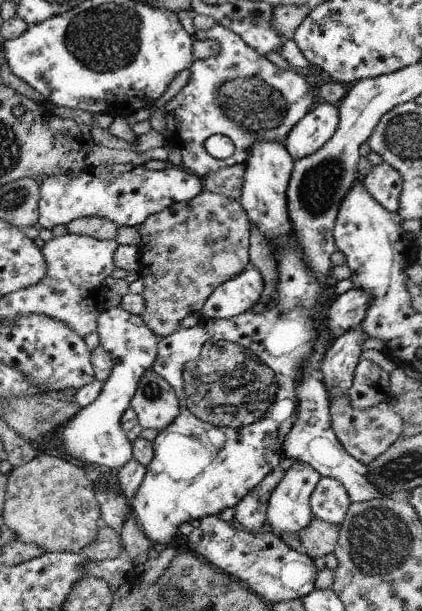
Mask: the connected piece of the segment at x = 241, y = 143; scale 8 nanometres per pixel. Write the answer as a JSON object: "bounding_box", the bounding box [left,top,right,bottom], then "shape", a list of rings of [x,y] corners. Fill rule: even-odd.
{"bounding_box":[164,24,311,179],"shape":[[[214,24],[206,31],[194,31],[192,37],[210,39],[218,43],[218,53],[202,59],[193,60],[189,65],[190,75],[186,84],[164,105],[164,135],[166,144],[179,150],[181,167],[201,179],[210,171],[218,171],[222,167],[244,164],[248,157],[248,149],[254,141],[278,141],[284,145],[288,131],[292,129],[310,111],[311,87],[306,83],[303,72],[292,69],[282,70],[272,64],[264,55],[258,55],[252,47],[248,47],[236,33],[232,33],[220,24]],[[210,135],[224,135],[232,141],[234,153],[226,159],[212,159],[204,149],[204,141]]]}

